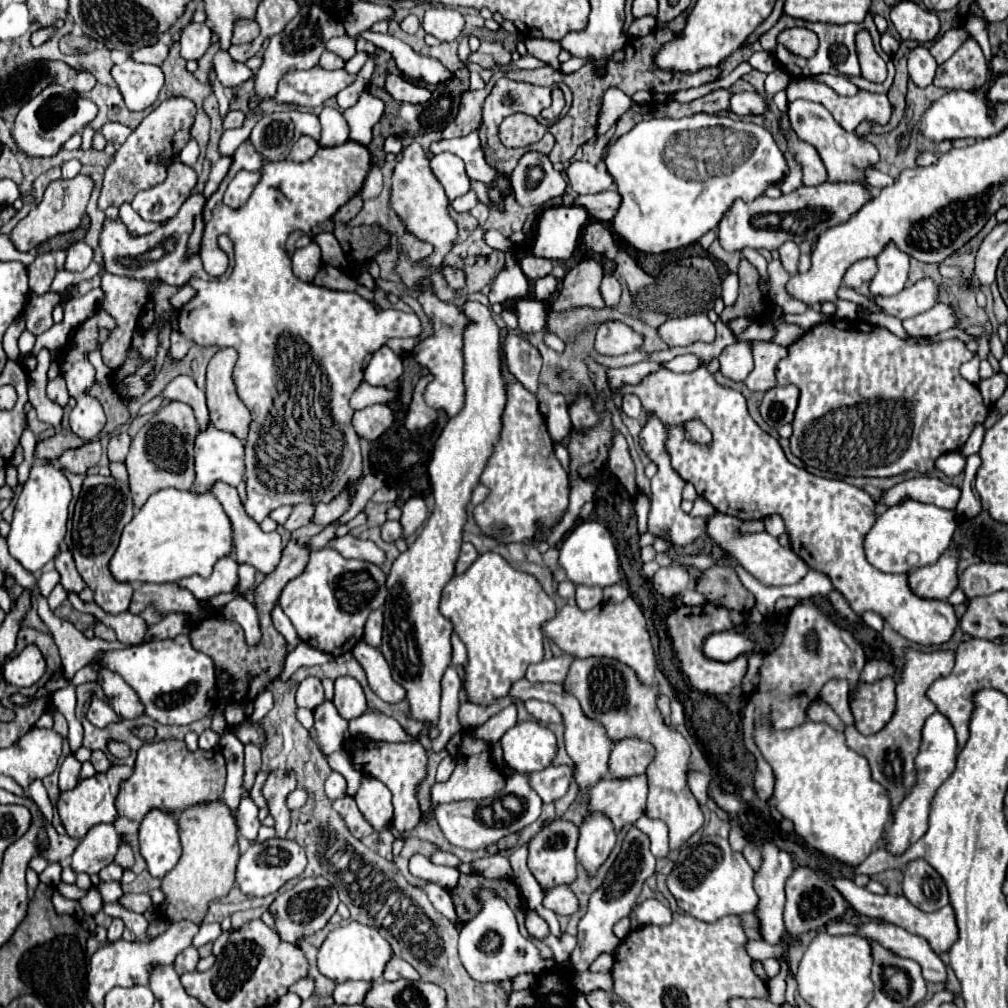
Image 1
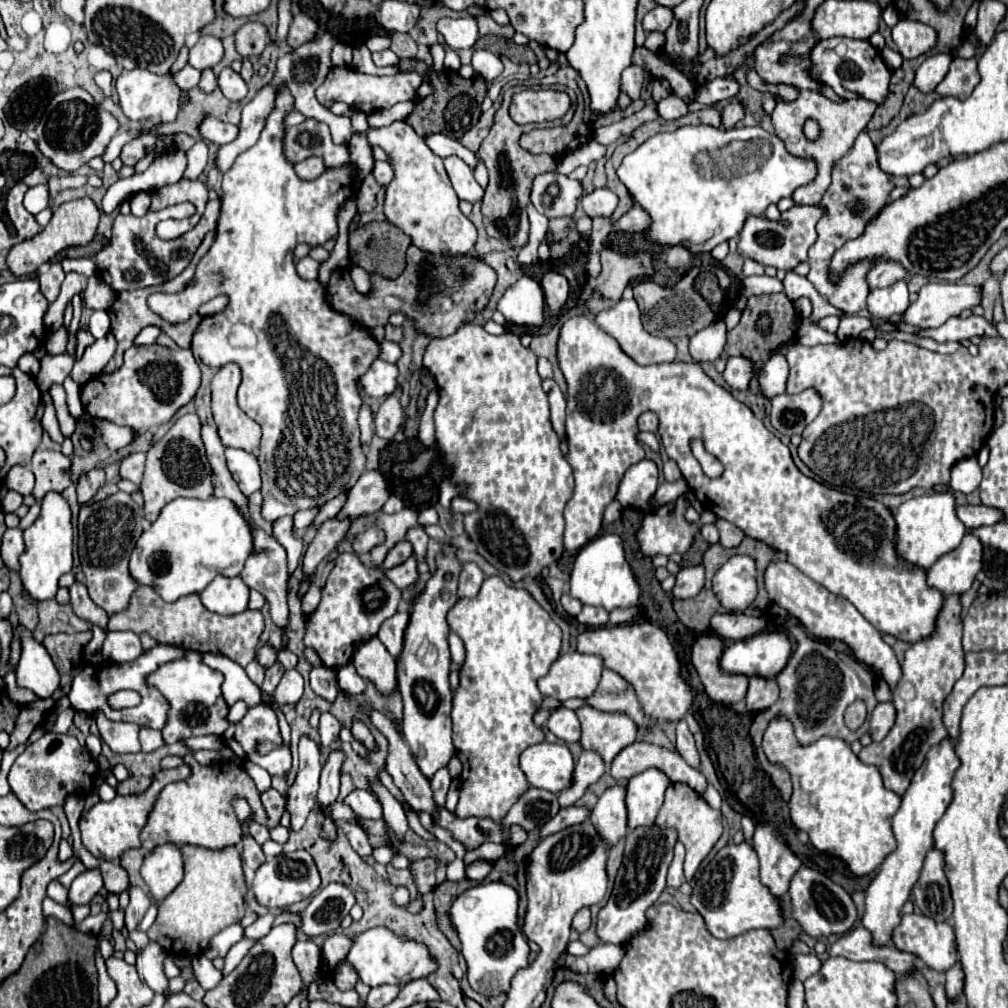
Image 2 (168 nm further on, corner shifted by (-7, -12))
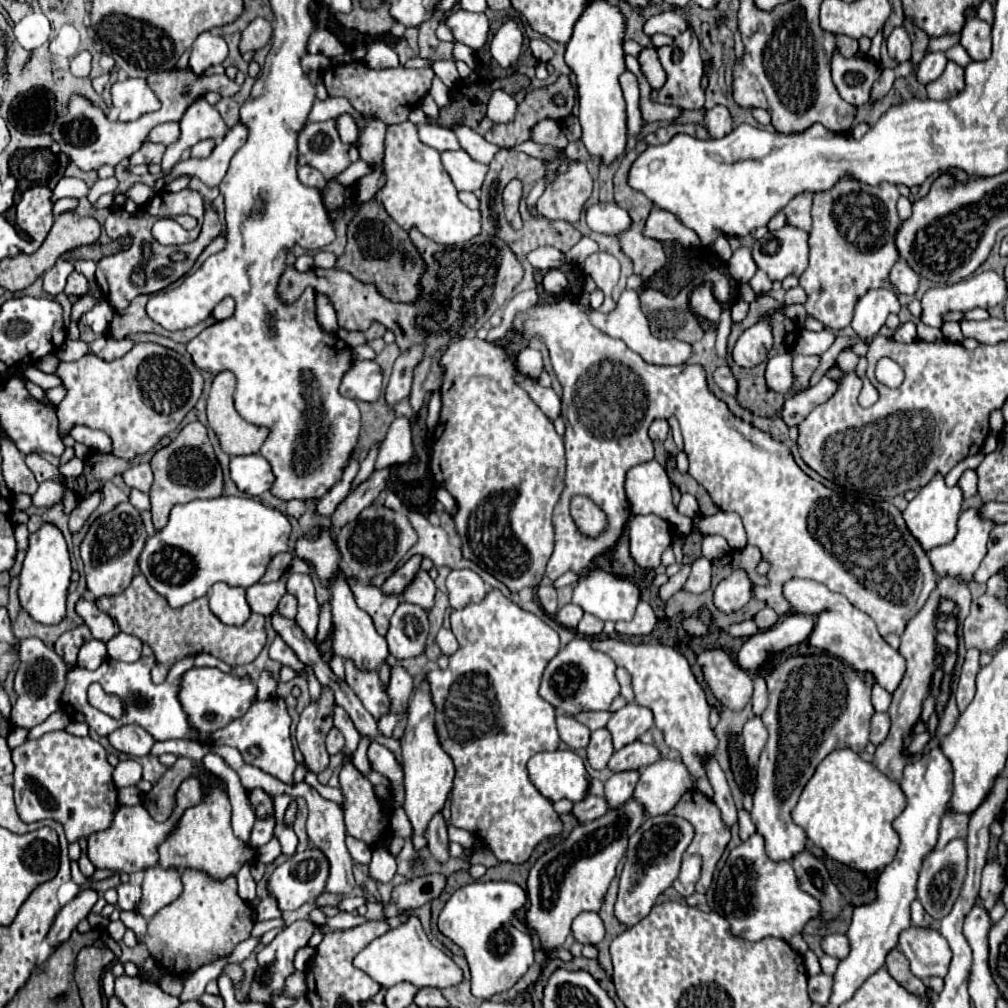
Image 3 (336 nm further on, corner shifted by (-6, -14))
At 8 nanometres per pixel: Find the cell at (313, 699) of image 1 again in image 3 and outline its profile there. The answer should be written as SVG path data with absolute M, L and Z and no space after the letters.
M333 728L333 730L327 734L327 752L329 752L329 754L339 754L339 752L343 750L343 746L345 746L343 734L339 734L339 730Z

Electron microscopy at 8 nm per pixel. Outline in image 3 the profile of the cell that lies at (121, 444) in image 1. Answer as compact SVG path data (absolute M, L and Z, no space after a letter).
M137 464L137 466L131 466L125 474L123 474L123 480L127 486L131 488L137 488L141 492L149 492L151 484L153 484L153 472L151 472L151 466L149 464Z

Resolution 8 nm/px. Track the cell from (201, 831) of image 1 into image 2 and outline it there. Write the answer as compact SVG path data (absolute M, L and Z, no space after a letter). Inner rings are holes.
M184 844L180 850L184 856L184 880L162 900L158 918L148 930L150 940L158 942L174 956L184 950L184 944L186 948L190 946L190 950L194 946L194 954L200 954L214 934L238 922L246 914L244 894L248 892L238 846L224 848L224 852L212 852L210 848L192 848L192 844ZM176 942L182 942L182 948L176 948Z

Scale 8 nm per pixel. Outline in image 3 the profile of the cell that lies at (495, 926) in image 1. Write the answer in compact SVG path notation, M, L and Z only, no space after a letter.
M471 882L463 888L455 890L455 894L447 900L445 908L441 910L437 926L443 936L453 940L465 952L465 958L471 968L471 992L477 998L489 1000L493 994L507 992L525 976L525 972L533 964L531 932L523 926L515 926L517 912L525 906L525 902L527 902L527 894L523 892L521 886L517 886L513 882Z

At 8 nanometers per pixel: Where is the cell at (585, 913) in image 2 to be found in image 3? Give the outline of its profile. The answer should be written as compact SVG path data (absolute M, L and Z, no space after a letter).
M581 912L575 920L573 920L573 936L575 942L581 944L597 944L603 940L605 936L605 928L603 928L603 920L599 918L599 914L595 912Z

